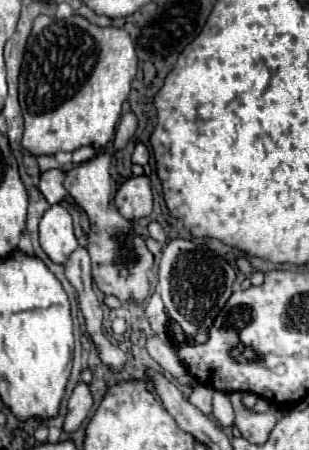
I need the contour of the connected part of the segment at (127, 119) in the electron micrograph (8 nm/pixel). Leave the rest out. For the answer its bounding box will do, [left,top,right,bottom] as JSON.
[115,112,137,150]

